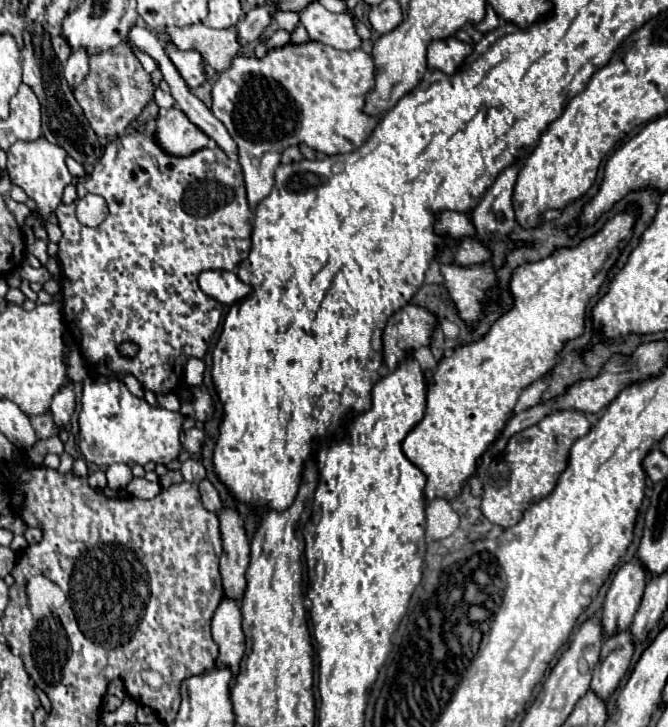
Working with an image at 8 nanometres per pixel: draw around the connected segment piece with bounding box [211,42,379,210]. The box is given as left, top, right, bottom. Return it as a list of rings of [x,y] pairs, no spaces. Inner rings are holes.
[[[307,42],[307,44],[287,44],[277,48],[265,58],[247,58],[237,56],[231,62],[231,68],[219,74],[213,86],[213,108],[211,112],[225,124],[229,134],[239,146],[239,164],[245,176],[245,190],[247,202],[251,210],[269,196],[273,182],[275,182],[275,168],[281,162],[281,152],[287,146],[307,144],[313,150],[333,154],[345,154],[357,150],[377,126],[379,116],[367,116],[363,112],[365,96],[375,84],[375,66],[369,54],[361,48],[351,52],[341,52],[321,42]]]

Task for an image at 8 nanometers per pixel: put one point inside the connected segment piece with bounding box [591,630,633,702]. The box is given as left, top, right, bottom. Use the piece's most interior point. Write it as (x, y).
(616, 652)

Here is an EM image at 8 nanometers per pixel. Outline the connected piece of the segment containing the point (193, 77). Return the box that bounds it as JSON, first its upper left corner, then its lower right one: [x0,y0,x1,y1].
[165,42,205,88]

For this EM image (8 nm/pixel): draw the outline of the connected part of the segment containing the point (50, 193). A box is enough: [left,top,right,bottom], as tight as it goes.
[5,138,71,220]

